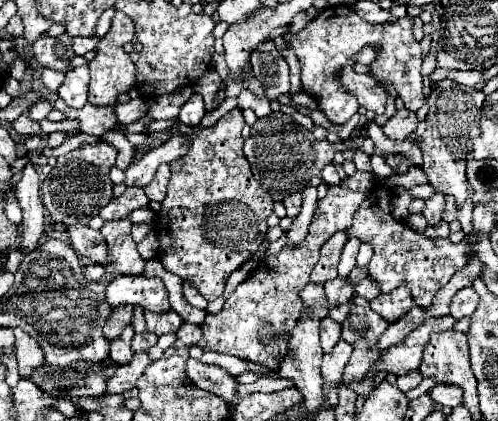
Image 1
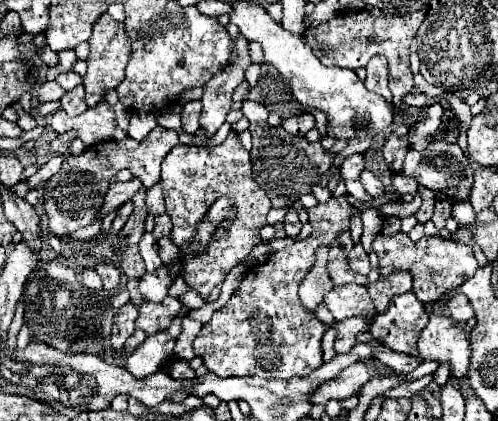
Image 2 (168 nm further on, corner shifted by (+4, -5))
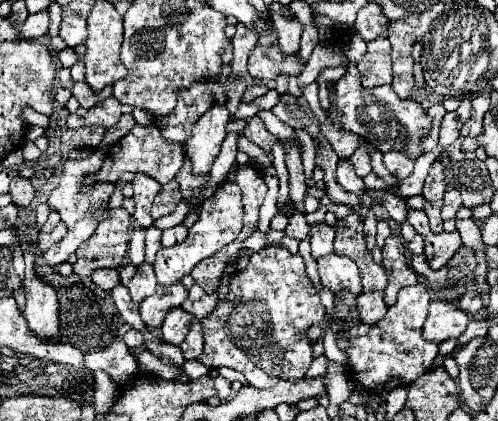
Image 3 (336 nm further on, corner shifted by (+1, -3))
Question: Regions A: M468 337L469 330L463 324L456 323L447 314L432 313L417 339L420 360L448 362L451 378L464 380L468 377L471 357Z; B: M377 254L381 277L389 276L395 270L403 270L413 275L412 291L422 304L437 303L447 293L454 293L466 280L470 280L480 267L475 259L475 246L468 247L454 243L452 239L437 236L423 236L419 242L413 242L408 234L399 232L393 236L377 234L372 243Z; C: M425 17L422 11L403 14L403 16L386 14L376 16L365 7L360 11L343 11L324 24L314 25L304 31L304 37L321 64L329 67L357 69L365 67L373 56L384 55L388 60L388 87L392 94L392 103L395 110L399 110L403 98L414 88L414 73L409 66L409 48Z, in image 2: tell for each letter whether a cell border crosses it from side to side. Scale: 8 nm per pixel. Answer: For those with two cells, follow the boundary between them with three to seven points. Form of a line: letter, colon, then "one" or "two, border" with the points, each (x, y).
A: one
B: one
C: one

